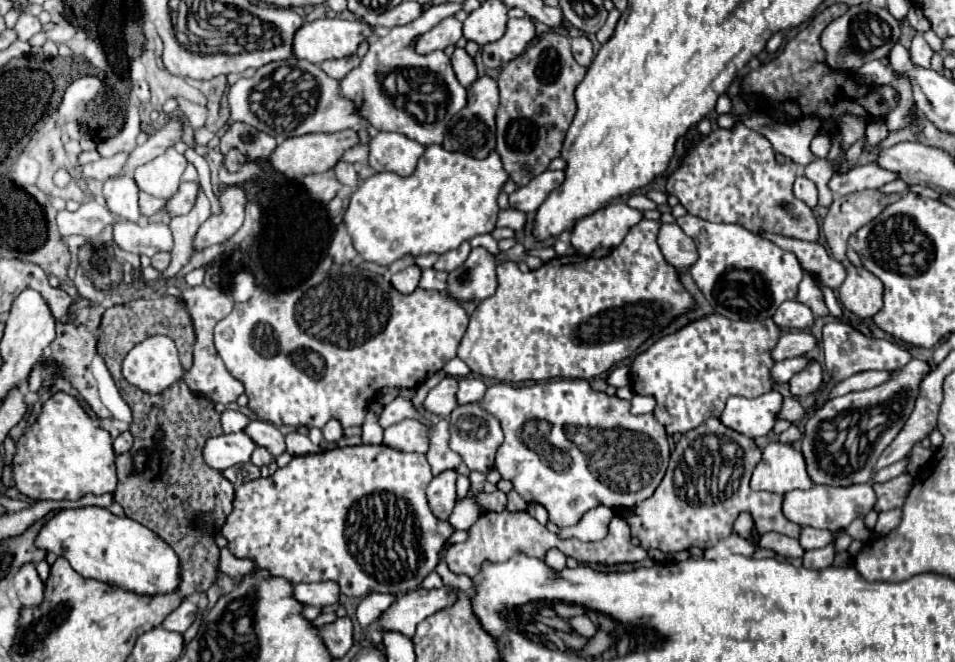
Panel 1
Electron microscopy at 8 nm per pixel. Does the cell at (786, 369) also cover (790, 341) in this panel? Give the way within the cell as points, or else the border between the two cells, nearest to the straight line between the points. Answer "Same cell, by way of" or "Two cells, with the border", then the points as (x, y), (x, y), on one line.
Two cells, with the border (776, 361), (787, 360), (787, 358), (796, 358), (797, 356), (809, 355)

